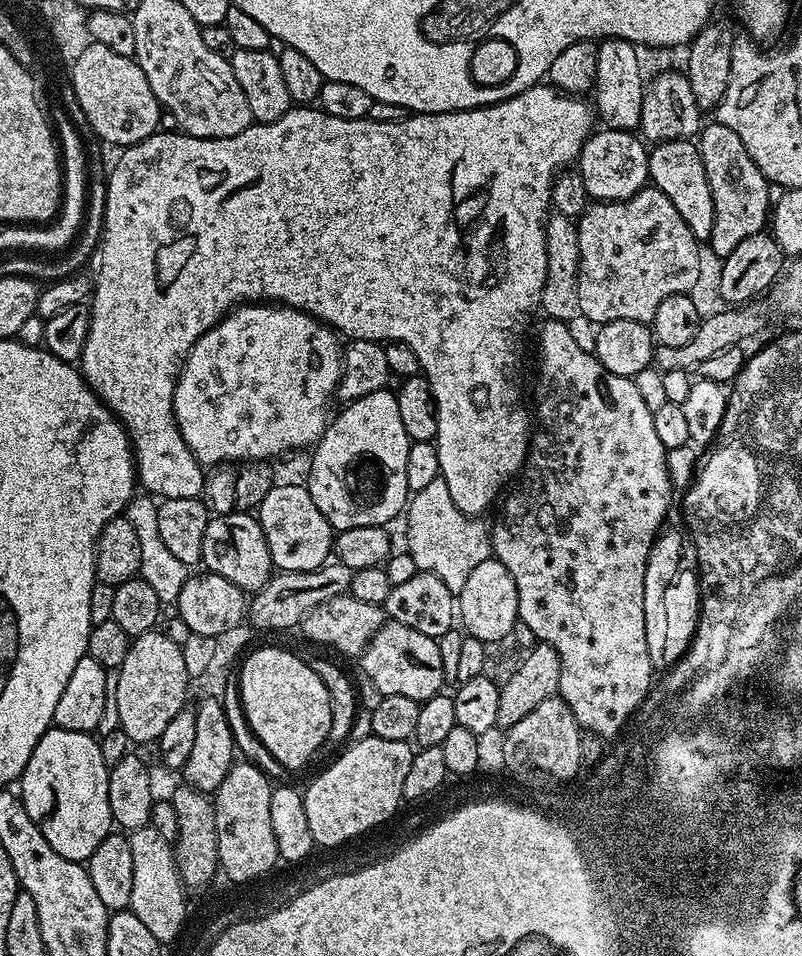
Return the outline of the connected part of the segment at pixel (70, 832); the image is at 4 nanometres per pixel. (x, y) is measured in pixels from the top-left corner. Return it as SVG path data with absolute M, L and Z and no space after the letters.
M49 728L34 746L30 762L18 781L18 795L26 814L34 818L42 838L62 858L86 862L98 850L102 838L114 828L108 797L109 765L102 758L100 741L93 733Z

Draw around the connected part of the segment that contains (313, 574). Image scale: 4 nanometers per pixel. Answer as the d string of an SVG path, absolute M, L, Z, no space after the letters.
M329 562L318 570L305 572L277 571L272 579L264 583L264 587L251 597L247 605L247 619L253 629L269 628L272 632L280 632L283 628L292 628L301 623L314 606L326 602L335 596L343 596L352 587L352 569L335 562Z

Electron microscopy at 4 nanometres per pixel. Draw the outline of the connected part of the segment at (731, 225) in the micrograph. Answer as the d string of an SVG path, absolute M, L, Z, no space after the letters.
M715 122L705 123L698 133L698 147L702 166L706 166L706 182L710 182L710 194L714 198L714 230L710 247L717 258L723 258L735 250L750 234L765 231L770 220L767 200L768 179L754 166L754 158L746 154L742 138Z

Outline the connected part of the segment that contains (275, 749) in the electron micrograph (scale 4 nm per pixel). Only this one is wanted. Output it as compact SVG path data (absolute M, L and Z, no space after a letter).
M260 648L257 652L249 651L243 657L242 663L239 665L240 670L240 704L244 707L244 716L248 719L248 724L252 727L254 735L260 739L260 744L281 764L284 768L304 768L312 760L312 755L319 750L320 747L325 747L328 731L330 730L330 694L326 690L326 686L322 686L322 678L318 678L318 674L314 674L311 663L306 659L303 660L300 656L295 656L292 652L287 652L284 648Z

